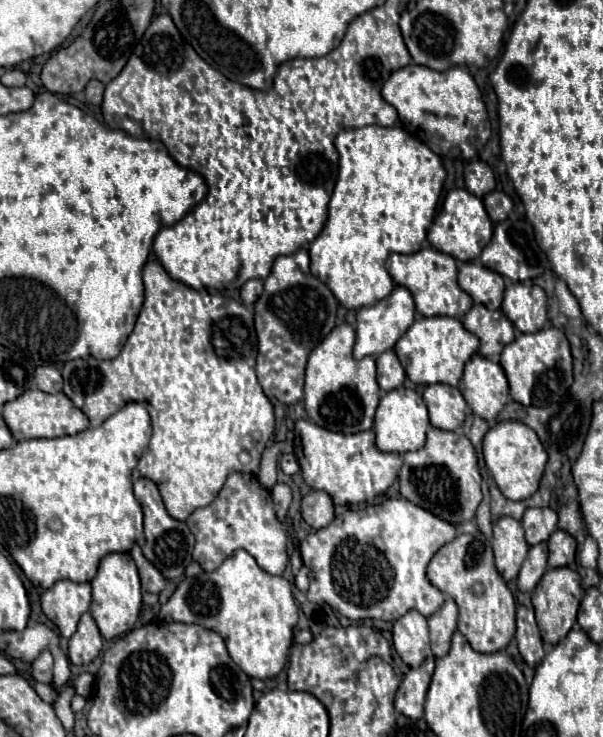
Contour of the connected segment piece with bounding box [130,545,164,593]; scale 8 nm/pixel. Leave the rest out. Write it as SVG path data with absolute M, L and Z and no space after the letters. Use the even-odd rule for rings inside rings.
M138 545L132 547L130 551L136 567L138 567L138 575L140 575L140 583L142 583L142 591L148 593L160 593L164 589L164 577L162 573L142 555L142 549Z

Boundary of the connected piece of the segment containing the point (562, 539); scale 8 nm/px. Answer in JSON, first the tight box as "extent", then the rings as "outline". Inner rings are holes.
{"extent":[548,529,576,567],"outline":[[[556,529],[548,539],[548,565],[550,567],[572,567],[576,563],[576,541],[562,529]]]}

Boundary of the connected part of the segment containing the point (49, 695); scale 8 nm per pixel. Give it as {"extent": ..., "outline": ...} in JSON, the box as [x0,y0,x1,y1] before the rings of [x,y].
{"extent":[34,683,56,703],"outline":[[[34,683],[34,689],[36,689],[36,693],[40,695],[40,699],[42,701],[46,701],[46,703],[54,703],[56,701],[56,689],[54,687],[50,687],[50,685],[44,685],[44,683]]]}

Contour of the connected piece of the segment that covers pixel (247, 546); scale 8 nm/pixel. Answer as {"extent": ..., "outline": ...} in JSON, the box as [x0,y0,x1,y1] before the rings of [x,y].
{"extent":[186,473,288,575],"outline":[[[230,473],[218,497],[210,505],[194,511],[186,519],[186,525],[190,527],[190,531],[194,531],[194,561],[202,567],[202,571],[214,571],[236,549],[248,551],[256,559],[256,563],[270,575],[282,575],[288,565],[286,529],[276,517],[270,491],[260,485],[254,473]]]}

